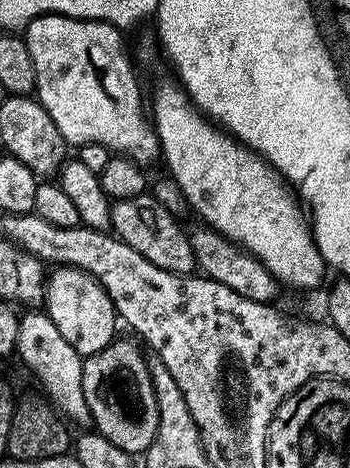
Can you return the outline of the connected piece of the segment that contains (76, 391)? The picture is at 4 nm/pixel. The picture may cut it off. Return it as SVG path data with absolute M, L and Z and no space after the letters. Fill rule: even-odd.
M29 310L20 317L19 338L17 339L16 355L37 375L42 384L44 395L48 397L54 408L61 413L66 421L74 425L90 423L87 410L87 398L83 398L83 357L73 349L71 342L59 334L55 322L41 310ZM74 420L74 421L73 421Z

